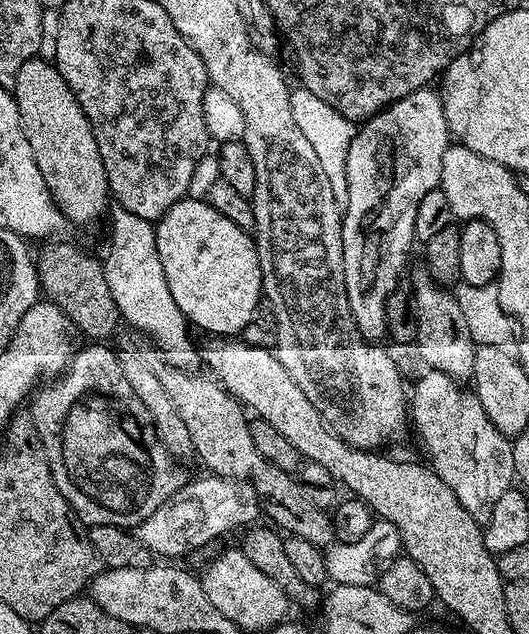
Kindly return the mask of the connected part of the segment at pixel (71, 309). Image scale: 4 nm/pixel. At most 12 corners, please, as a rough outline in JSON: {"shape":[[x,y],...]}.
{"shape":[[48,240],[34,254],[43,297],[88,340],[121,321],[101,259]]}

